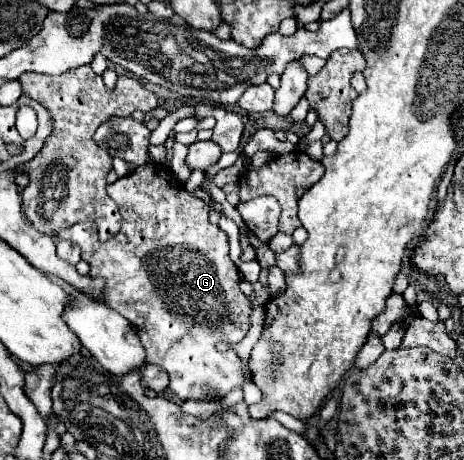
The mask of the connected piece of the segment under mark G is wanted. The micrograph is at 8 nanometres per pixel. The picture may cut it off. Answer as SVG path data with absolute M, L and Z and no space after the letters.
M146 163L136 167L132 175L107 186L108 195L116 201L122 213L122 229L110 241L98 241L98 229L92 221L82 221L58 233L58 239L70 239L80 245L82 259L90 265L92 277L106 279L106 299L112 309L124 315L140 335L146 349L146 363L162 365L170 375L170 389L182 399L204 399L202 385L212 385L218 395L230 393L244 383L242 361L236 355L234 343L242 341L250 329L252 305L240 291L240 273L228 257L228 235L210 223L210 207L202 207L202 199L188 193L174 177L170 167L162 163Z

